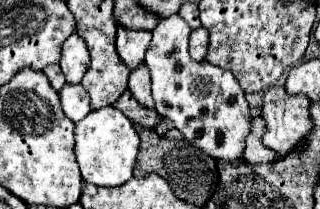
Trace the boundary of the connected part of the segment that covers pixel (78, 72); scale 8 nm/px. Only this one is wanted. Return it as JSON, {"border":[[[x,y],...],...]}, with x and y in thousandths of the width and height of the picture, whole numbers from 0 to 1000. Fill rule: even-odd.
{"border":[[[222,163],[197,201],[184,316],[216,402],[253,392],[253,364],[266,354],[266,325],[278,316],[278,249],[272,249],[266,201],[247,182],[247,163]]]}

